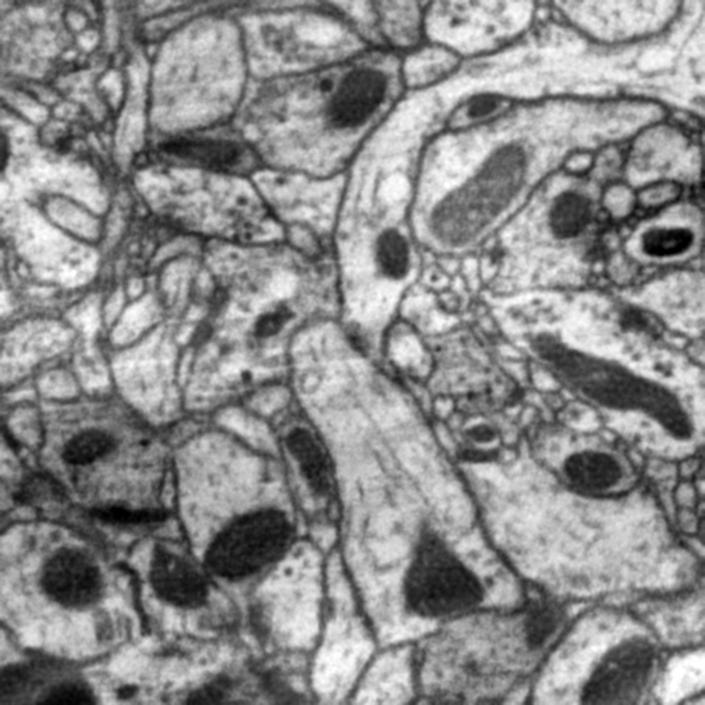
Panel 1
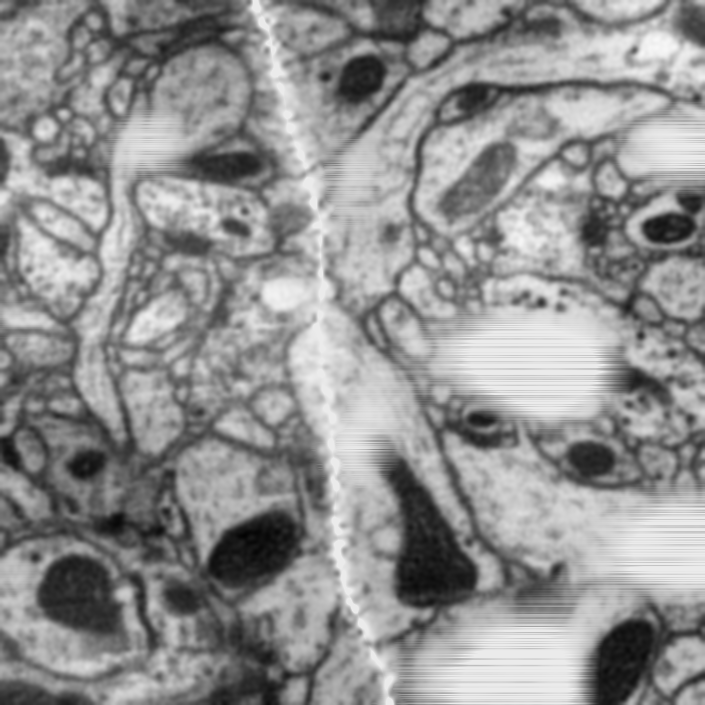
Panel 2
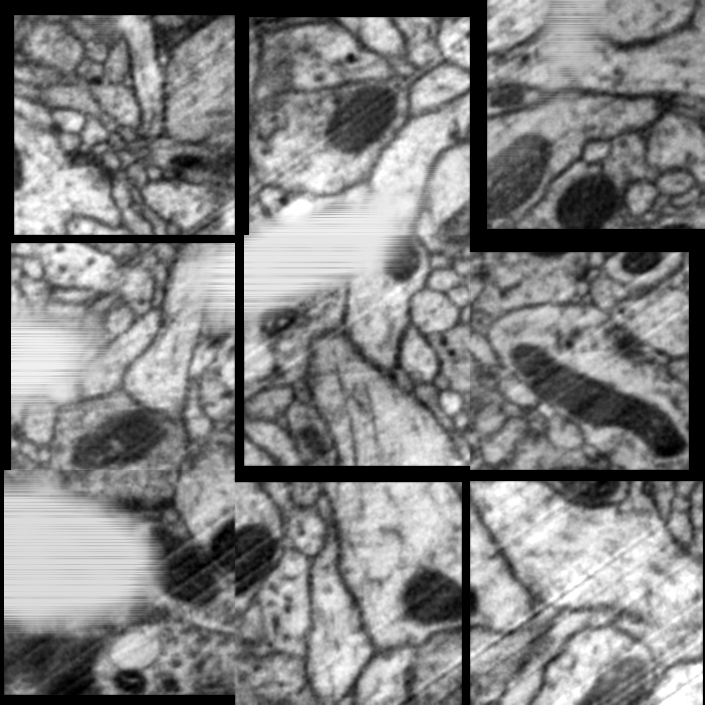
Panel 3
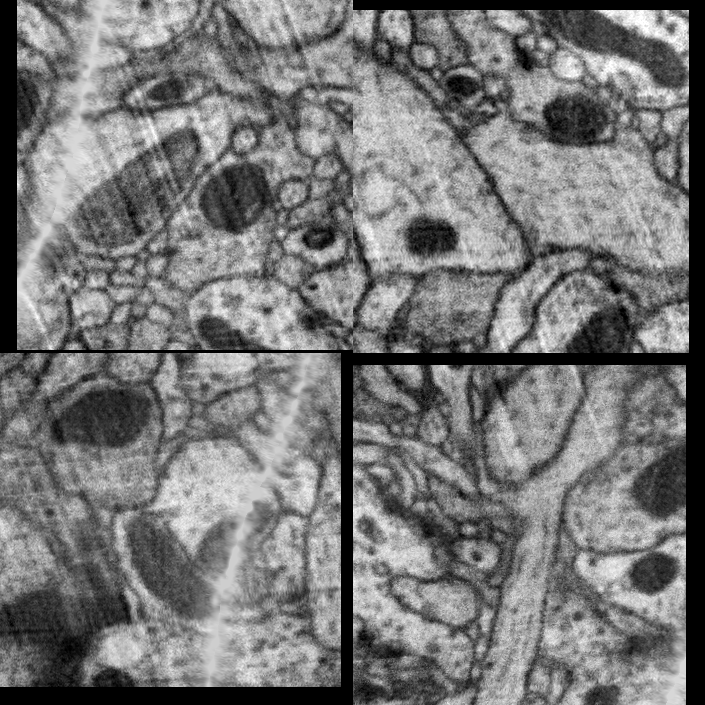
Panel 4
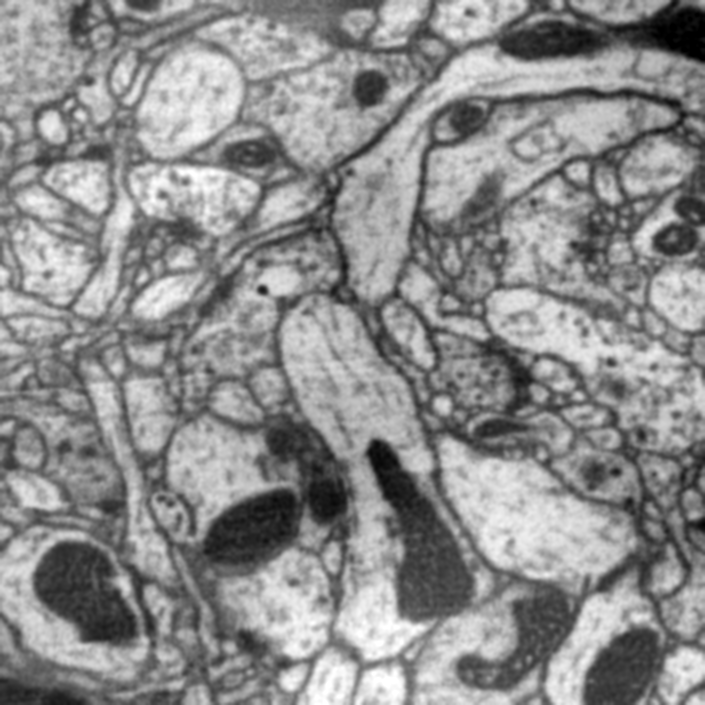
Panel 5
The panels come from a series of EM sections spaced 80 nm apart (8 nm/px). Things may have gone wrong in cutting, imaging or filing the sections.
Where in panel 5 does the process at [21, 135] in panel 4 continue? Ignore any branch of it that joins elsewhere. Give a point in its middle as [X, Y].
[321, 117]

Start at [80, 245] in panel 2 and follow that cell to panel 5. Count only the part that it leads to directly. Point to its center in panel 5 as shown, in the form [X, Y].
[35, 199]

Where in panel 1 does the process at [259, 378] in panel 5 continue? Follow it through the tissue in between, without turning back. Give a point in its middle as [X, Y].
[266, 402]

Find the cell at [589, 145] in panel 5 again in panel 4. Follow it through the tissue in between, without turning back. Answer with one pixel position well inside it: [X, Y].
[131, 170]

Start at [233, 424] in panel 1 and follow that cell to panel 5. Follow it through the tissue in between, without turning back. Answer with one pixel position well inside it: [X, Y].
[234, 401]

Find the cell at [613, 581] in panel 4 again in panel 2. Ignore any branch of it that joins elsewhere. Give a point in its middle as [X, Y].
[283, 195]

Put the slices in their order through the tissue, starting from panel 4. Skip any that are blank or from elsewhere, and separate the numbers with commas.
4, 3, 1, 2, 5

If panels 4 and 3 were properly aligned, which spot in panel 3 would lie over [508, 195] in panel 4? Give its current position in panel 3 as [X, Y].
[521, 557]

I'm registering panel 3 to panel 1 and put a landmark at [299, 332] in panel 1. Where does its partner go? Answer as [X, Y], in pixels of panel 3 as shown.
[308, 327]

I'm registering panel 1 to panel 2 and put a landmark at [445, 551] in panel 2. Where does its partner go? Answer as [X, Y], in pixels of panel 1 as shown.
[448, 564]

